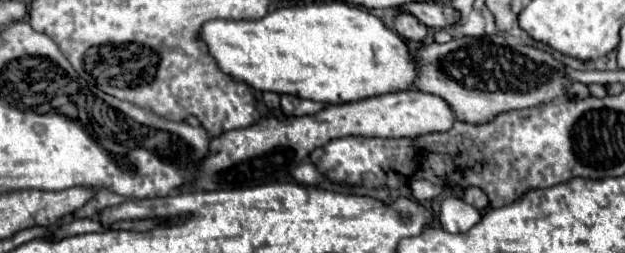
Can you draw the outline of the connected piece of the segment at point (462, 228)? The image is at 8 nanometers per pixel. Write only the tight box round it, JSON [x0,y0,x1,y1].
[439,197,481,233]

